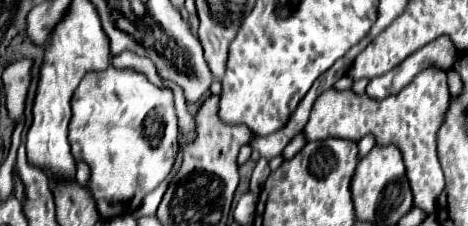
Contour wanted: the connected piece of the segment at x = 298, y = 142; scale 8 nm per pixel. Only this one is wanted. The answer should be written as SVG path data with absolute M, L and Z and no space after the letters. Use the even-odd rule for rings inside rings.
M303 134L295 136L295 138L287 144L287 148L283 150L283 158L291 158L291 156L295 156L303 146L305 146L305 138L303 138Z

